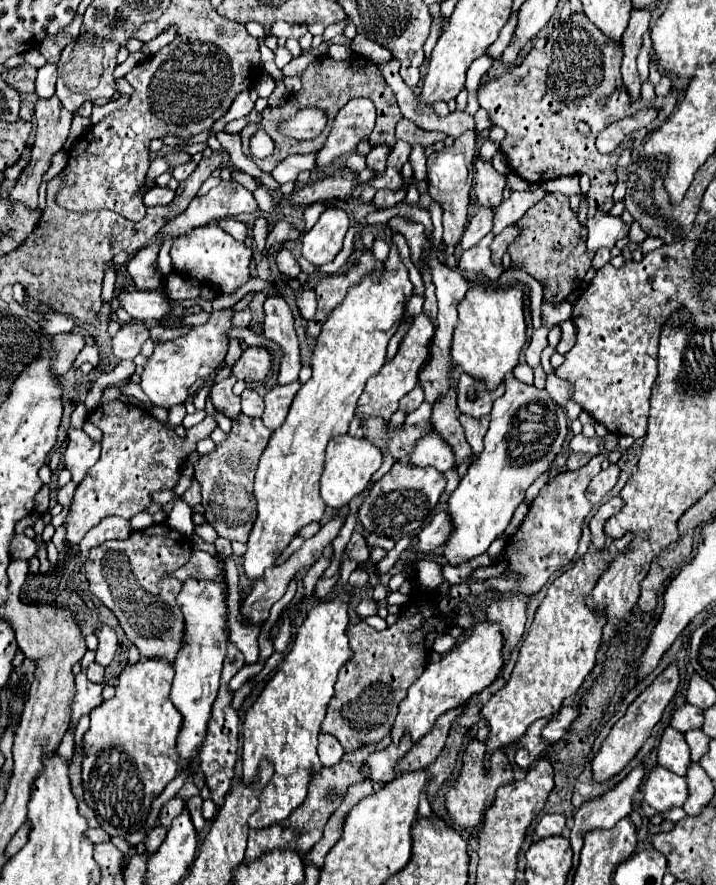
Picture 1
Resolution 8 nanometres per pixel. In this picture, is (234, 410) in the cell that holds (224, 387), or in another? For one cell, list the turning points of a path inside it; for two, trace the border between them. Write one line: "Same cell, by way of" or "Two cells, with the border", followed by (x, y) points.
Same cell, by way of (222, 399)

